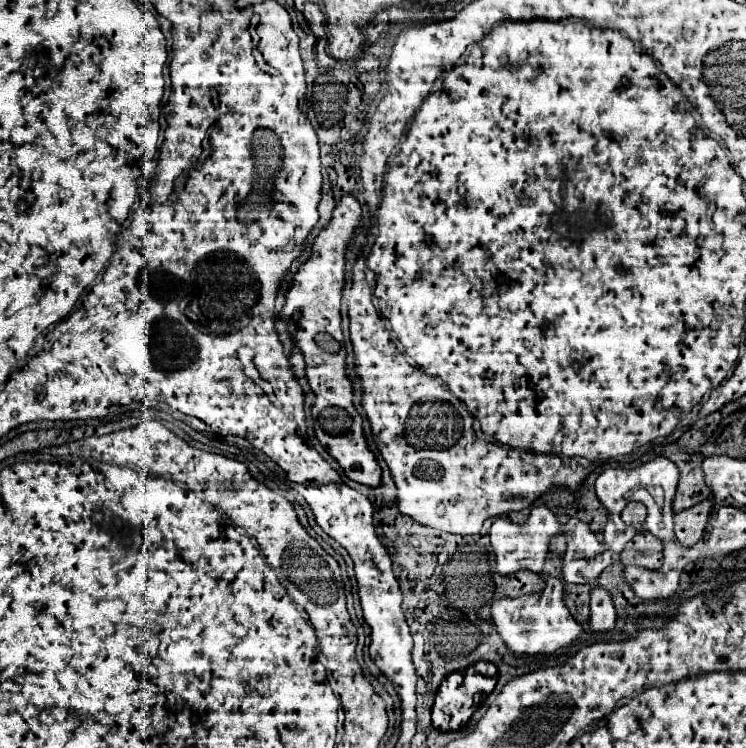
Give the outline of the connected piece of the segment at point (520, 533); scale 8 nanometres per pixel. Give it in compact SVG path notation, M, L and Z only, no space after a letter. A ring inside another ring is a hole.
M534 506L524 526L512 526L510 522L496 518L490 528L490 538L498 572L506 574L512 570L512 564L528 564L528 560L538 562L541 554L547 554L550 540L540 540L540 530L550 530L554 520L556 516L546 506Z

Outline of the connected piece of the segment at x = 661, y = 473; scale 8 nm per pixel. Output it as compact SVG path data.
M656 456L650 462L646 462L638 468L632 468L632 470L624 470L624 468L604 470L596 478L596 496L598 496L600 504L610 514L608 524L612 524L612 540L630 540L632 538L632 530L630 528L622 530L624 524L618 524L620 512L624 510L624 506L630 500L638 500L638 502L648 506L648 518L646 518L644 530L650 532L650 534L662 534L662 530L672 524L672 516L674 516L672 514L672 498L674 498L674 492L676 492L676 484L678 484L678 468L672 460L668 460L664 456Z

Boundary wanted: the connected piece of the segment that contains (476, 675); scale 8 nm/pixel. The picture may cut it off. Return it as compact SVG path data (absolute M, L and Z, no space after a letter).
M476 662L464 670L452 672L442 680L442 686L436 692L436 700L432 706L432 724L442 732L460 730L466 726L470 716L478 710L478 706L486 700L486 696L494 690L498 680L498 670L490 662Z

